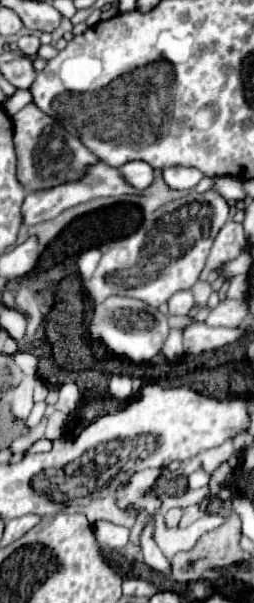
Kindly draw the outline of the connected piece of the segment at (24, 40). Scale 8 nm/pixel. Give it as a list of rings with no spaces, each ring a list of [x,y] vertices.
[[[21,36],[19,42],[17,42],[17,46],[19,46],[19,50],[21,50],[25,56],[33,58],[33,56],[37,56],[37,52],[39,52],[39,48],[41,48],[41,42],[39,42],[37,36]]]

